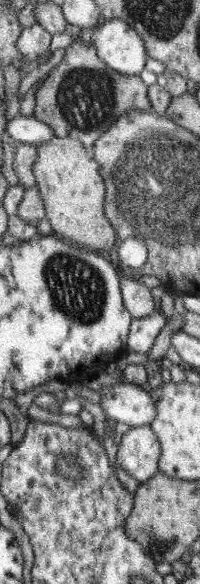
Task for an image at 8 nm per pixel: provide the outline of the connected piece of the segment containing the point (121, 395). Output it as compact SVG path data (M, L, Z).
M128 382L108 385L98 392L101 409L108 419L117 423L130 427L150 425L157 411L147 389Z

